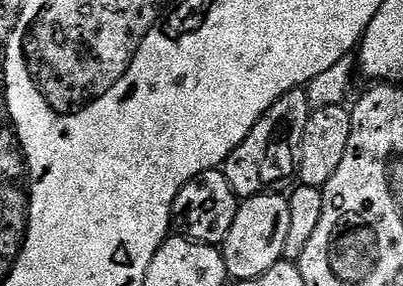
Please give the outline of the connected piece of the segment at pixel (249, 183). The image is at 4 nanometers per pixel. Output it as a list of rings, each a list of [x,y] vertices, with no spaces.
[[[303,88],[290,91],[262,115],[262,119],[246,135],[246,139],[228,156],[222,166],[222,172],[228,176],[230,187],[237,198],[255,197],[257,193],[266,193],[280,187],[283,181],[297,176],[300,167],[300,148],[302,134],[306,132],[306,119],[313,108],[308,104],[308,94]]]

